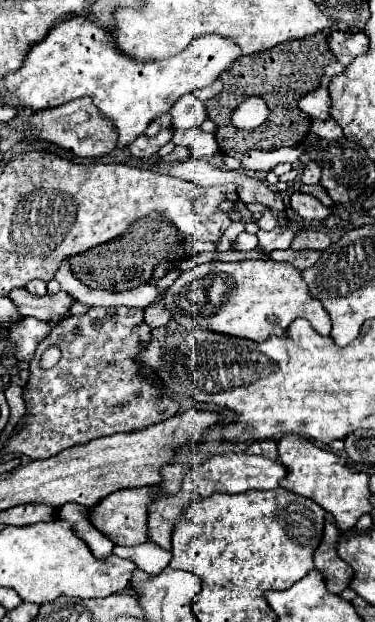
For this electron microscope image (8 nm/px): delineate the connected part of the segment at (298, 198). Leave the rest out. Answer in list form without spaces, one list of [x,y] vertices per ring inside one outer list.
[[[293,190],[291,194],[291,208],[305,220],[323,220],[329,216],[329,208],[321,204],[315,196]]]

